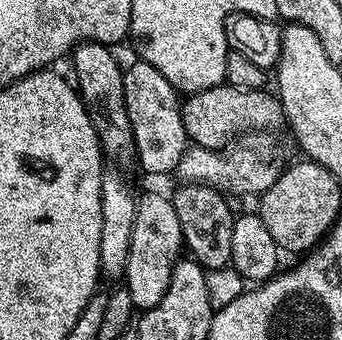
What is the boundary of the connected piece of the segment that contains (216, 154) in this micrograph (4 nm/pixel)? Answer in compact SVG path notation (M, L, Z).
M255 132L250 136L240 137L223 147L222 150L210 150L204 146L192 145L181 156L179 161L178 177L183 177L184 183L196 182L220 190L223 194L264 194L270 186L279 179L285 169L283 154L277 143L267 132Z

